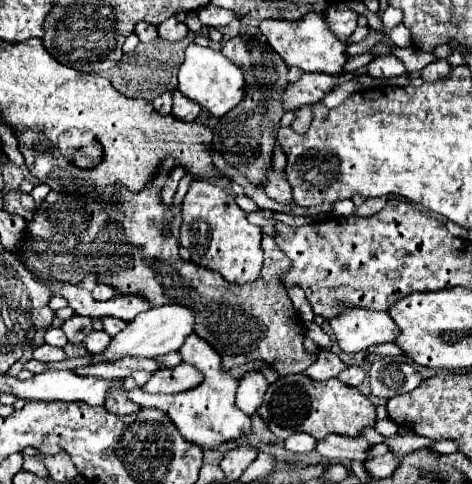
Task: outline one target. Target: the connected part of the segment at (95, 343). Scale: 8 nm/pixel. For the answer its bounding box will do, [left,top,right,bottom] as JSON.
[83,331,111,353]

